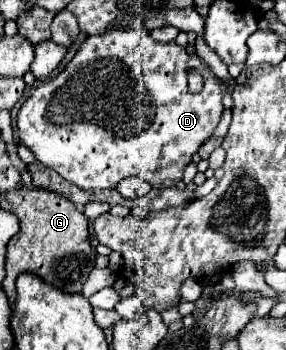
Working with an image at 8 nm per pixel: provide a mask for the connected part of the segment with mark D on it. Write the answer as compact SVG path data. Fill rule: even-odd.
M144 28L108 30L100 36L88 36L56 78L32 90L18 112L20 142L34 152L38 162L84 190L116 188L116 184L128 176L140 176L154 188L166 188L182 178L192 154L198 152L218 126L224 110L222 94L224 90L210 74L208 64L200 56L190 56L188 50L176 42L160 44L152 40ZM190 74L204 78L202 92L192 94L188 90Z

